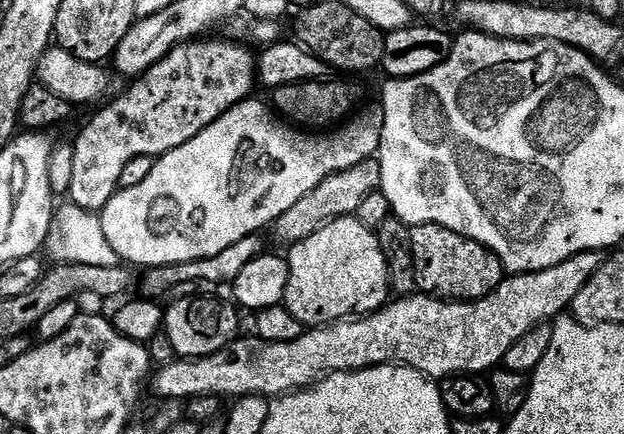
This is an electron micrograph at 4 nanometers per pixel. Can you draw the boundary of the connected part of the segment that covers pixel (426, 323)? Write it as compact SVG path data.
M601 251L580 253L543 271L509 275L495 291L491 291L477 301L446 301L428 295L397 297L373 313L335 321L331 325L306 328L299 335L299 339L291 339L291 343L267 343L255 335L248 335L249 337L241 335L227 347L215 351L215 355L178 359L170 365L160 366L151 377L152 392L159 397L179 399L184 402L199 395L215 395L222 399L239 397L276 399L298 389L307 389L314 381L330 373L350 373L356 369L370 369L372 365L391 364L406 365L434 379L450 377L452 373L485 375L504 362L507 351L511 351L512 345L519 343L519 339L523 339L527 331L562 316L572 306L575 295L583 291L591 275L599 271L605 259L606 254Z

